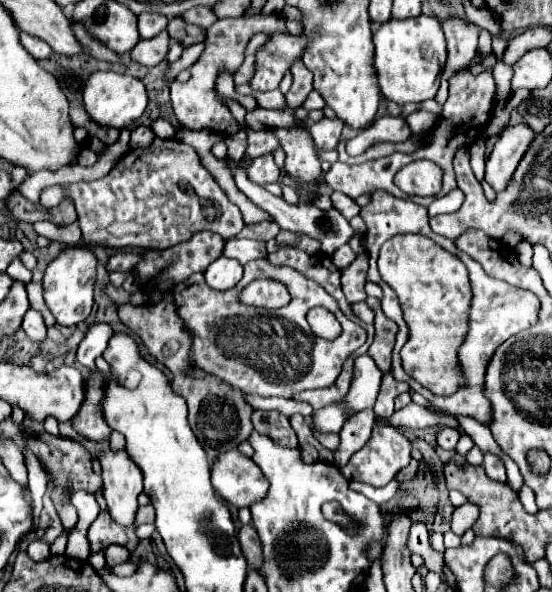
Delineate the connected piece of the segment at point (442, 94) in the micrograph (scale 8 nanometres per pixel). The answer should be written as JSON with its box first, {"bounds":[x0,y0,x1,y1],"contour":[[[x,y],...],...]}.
{"bounds":[435,18,479,104],"contour":[[[451,18],[443,22],[443,32],[447,40],[447,64],[441,74],[441,86],[437,90],[435,100],[439,104],[445,104],[447,92],[449,92],[449,80],[459,70],[465,70],[473,56],[477,54],[477,36],[479,28],[473,24],[465,24],[459,18]]]}

